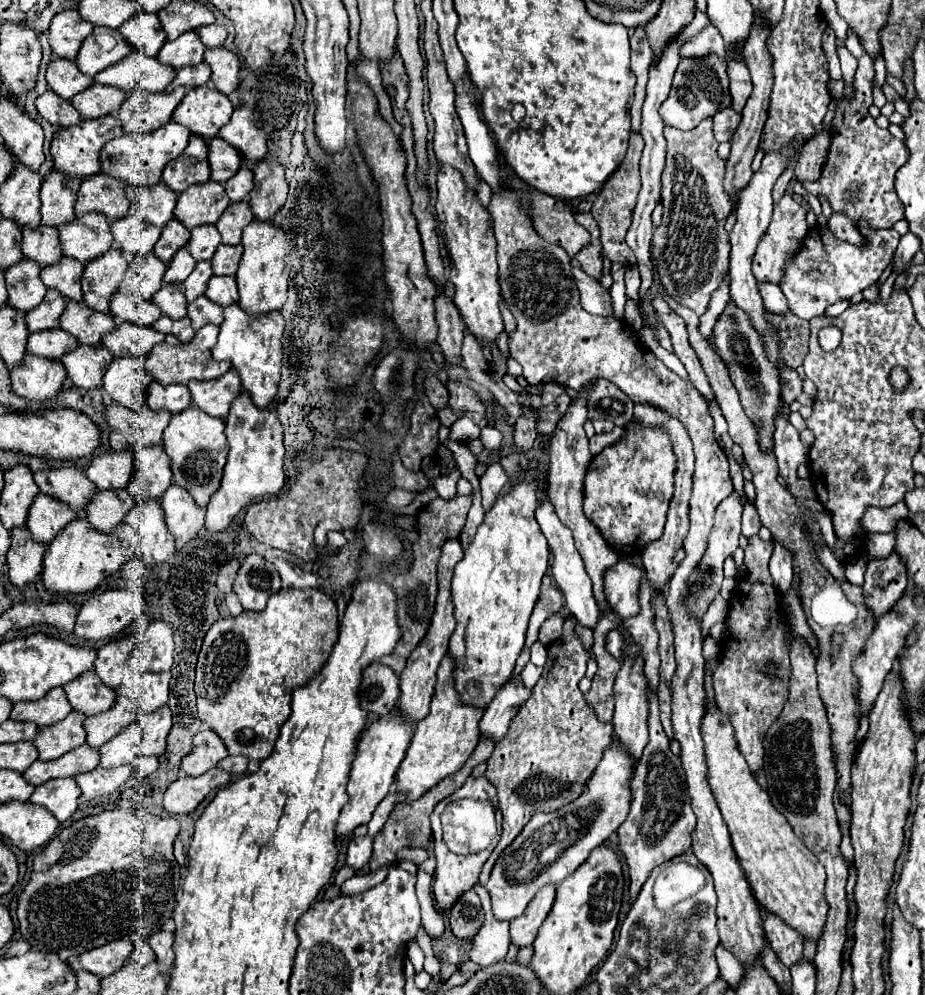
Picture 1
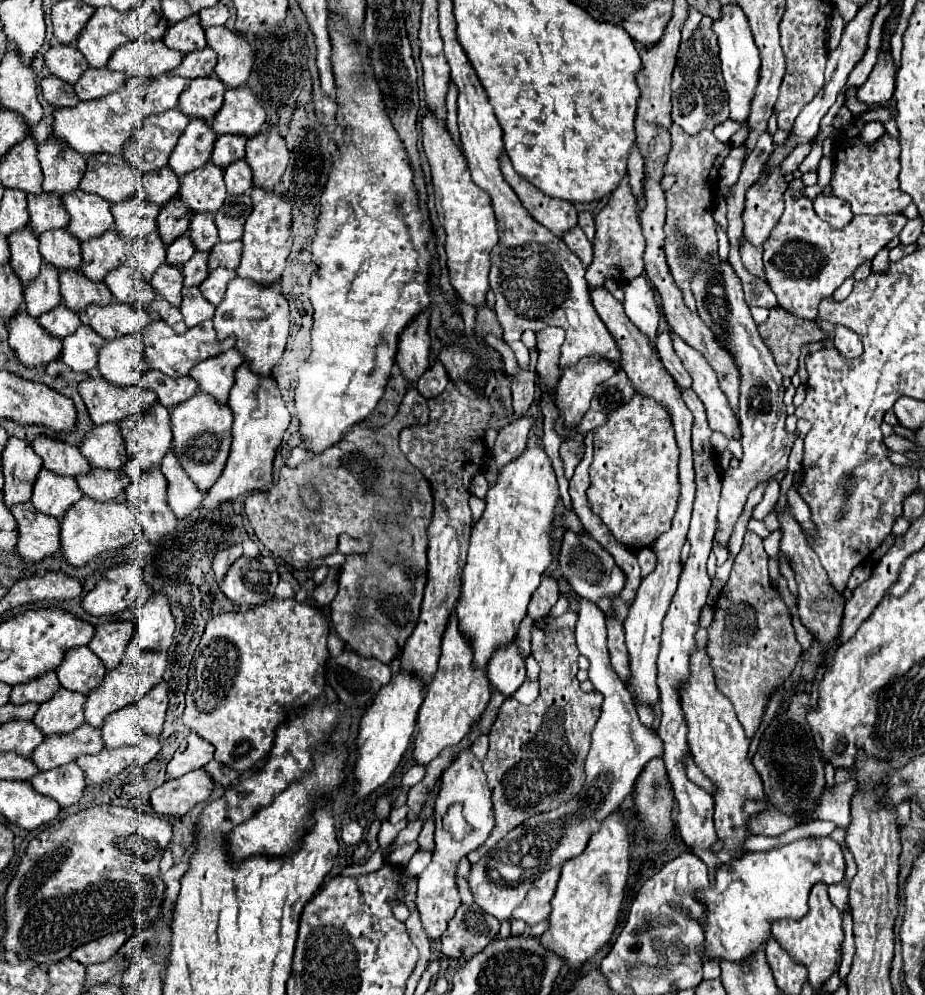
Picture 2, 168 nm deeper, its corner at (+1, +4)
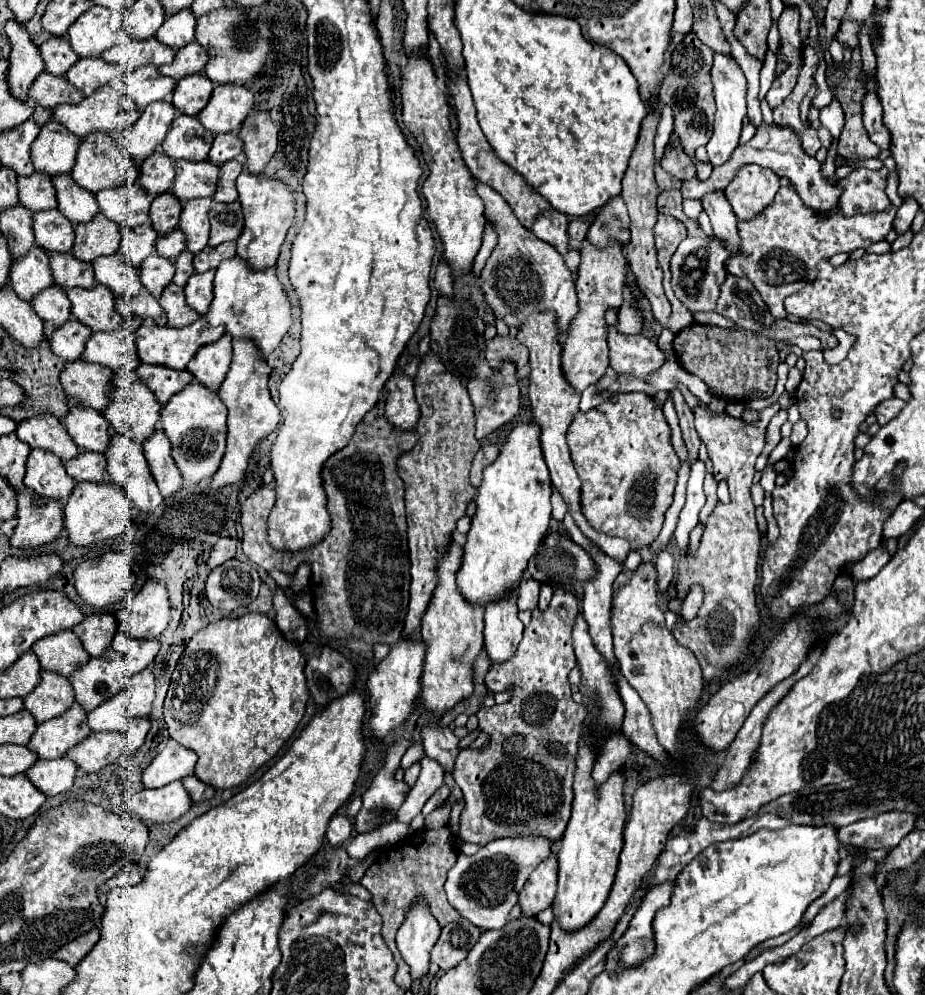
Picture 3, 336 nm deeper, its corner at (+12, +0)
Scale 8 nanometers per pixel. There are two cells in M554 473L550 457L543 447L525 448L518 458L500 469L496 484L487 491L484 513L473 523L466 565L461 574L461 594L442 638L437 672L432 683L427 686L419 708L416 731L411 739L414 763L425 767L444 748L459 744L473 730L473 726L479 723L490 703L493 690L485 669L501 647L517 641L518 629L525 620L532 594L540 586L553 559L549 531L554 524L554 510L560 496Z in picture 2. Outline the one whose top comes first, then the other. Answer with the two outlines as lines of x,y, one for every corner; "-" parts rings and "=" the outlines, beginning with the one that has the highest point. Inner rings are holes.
543,447
525,448
518,458
500,469
496,484
487,491
484,513
473,523
466,565
461,574
461,594
454,614
458,619
459,632
471,646
471,665
475,670
485,670
501,647
517,641
518,629
525,620
532,594
540,586
552,562
549,531
554,524
554,510
560,496
554,473
550,457
=
453,614
442,638
437,672
432,683
427,686
419,708
416,731
411,739
414,763
423,767
430,764
444,748
459,744
481,720
493,690
485,670
475,670
471,665
471,659
471,646
462,632
459,632
458,619

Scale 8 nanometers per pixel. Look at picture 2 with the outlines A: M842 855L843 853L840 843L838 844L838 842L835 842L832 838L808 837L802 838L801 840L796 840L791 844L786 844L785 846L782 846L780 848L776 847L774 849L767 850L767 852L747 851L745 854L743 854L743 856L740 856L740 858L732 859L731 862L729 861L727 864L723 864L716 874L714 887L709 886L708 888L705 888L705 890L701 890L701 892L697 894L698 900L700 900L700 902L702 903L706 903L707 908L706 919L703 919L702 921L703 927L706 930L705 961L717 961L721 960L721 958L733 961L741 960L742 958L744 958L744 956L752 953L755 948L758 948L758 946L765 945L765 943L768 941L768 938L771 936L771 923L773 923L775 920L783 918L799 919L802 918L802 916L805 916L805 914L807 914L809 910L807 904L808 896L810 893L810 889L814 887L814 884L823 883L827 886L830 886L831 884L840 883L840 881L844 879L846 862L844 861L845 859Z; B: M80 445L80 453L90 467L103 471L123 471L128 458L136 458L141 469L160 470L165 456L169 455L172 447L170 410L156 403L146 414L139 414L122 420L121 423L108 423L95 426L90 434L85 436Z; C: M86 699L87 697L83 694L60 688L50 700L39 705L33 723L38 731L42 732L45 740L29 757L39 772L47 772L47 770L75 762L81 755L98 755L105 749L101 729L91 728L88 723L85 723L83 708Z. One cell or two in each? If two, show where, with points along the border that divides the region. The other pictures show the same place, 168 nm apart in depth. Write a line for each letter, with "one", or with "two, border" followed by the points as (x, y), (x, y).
A: one
B: two, border (119, 423), (121, 438), (128, 456)
C: two, border (84, 724), (66, 735), (50, 735), (45, 739)

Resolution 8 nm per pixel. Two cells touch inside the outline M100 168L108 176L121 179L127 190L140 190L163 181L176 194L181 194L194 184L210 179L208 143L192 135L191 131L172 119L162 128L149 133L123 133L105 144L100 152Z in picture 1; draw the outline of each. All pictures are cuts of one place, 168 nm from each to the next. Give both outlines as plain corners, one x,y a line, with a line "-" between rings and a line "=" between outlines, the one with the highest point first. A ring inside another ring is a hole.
172,119
162,128
149,133
123,133
105,144
100,152
100,168
108,176
121,179
127,190
140,190
162,181
162,173
167,163
177,158
187,148
191,131
=
197,135
190,136
182,154
167,163
162,181
176,194
181,194
194,184
207,183
210,179
208,143

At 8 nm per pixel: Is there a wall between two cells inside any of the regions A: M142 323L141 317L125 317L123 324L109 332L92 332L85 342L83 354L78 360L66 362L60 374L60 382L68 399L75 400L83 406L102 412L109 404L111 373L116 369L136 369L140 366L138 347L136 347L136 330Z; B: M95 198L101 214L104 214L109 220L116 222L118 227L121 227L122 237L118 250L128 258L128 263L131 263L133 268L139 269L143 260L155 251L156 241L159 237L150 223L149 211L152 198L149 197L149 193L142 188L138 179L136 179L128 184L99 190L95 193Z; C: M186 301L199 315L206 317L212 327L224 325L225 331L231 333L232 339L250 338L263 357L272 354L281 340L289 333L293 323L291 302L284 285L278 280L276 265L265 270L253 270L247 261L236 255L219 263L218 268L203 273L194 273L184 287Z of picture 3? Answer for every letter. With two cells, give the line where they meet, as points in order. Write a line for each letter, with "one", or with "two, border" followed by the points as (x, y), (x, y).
A: two, border (81, 358), (100, 363), (111, 371)
B: two, border (149, 223), (140, 223), (133, 227), (121, 227)
C: two, border (216, 269), (213, 277), (213, 296), (204, 315)

